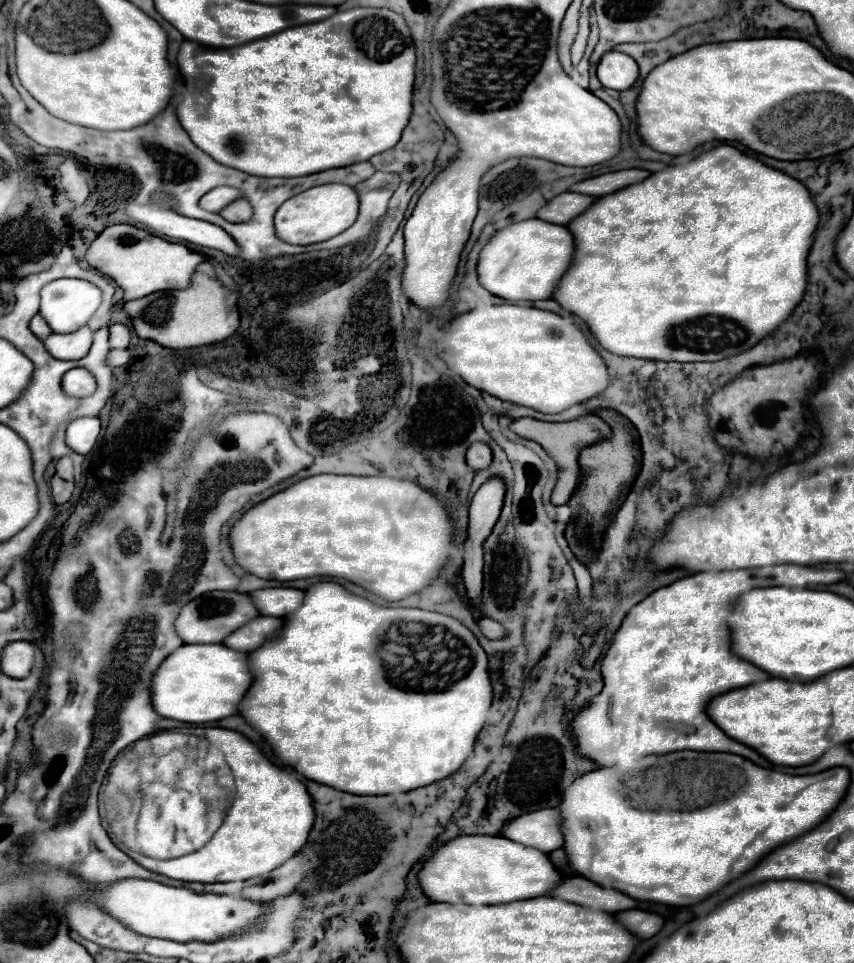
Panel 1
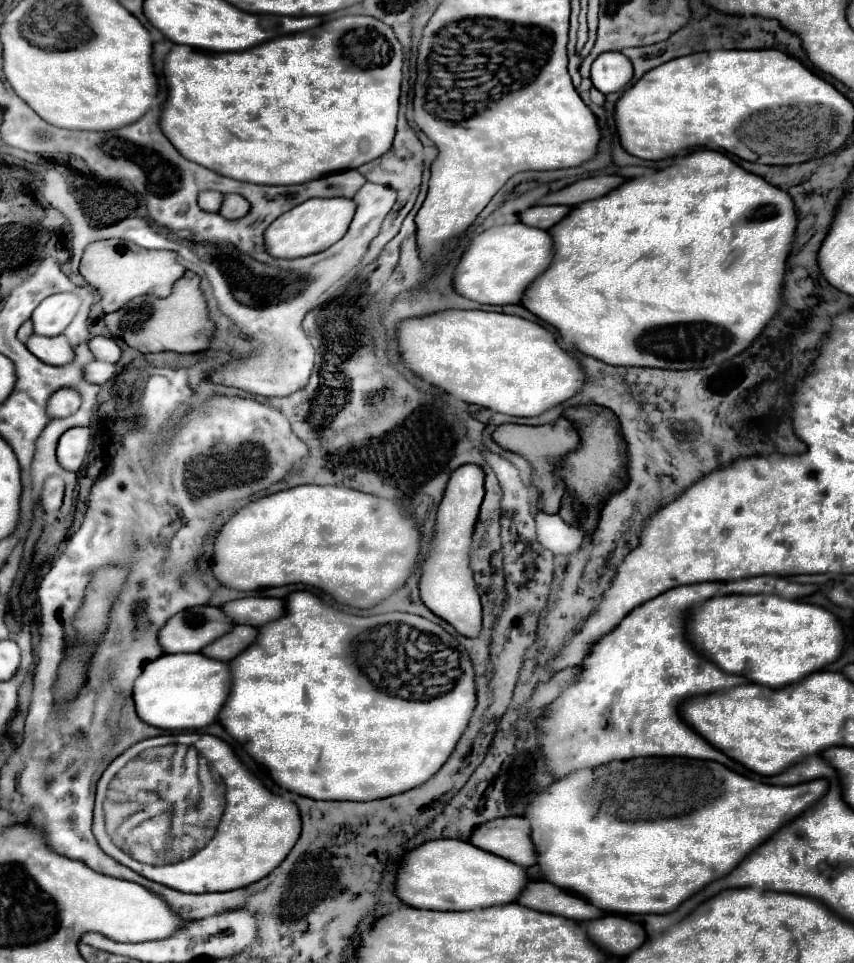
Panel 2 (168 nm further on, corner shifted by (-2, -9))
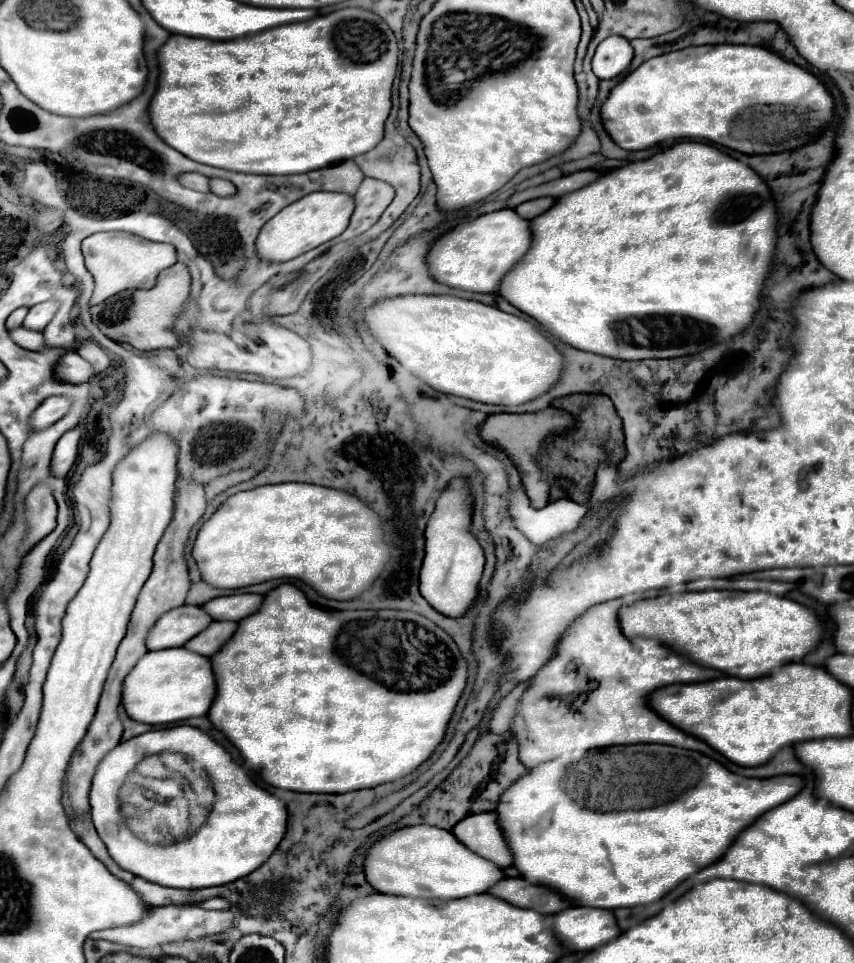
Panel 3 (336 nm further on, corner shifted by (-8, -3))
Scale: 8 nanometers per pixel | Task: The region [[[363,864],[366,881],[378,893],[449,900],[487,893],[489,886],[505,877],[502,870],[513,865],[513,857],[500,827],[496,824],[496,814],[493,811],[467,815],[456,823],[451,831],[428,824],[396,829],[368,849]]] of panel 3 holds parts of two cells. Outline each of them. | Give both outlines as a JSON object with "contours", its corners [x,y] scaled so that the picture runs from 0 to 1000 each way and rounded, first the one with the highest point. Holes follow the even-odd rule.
{"contours":[[[[578,842],[547,846],[532,857],[528,864],[539,876],[587,903],[601,898],[600,886],[581,856]]],[[[507,857],[464,861],[431,882],[425,895],[426,911],[443,927],[499,934],[537,934],[567,928],[591,909],[585,900],[557,889],[539,876],[528,863]]]]}

